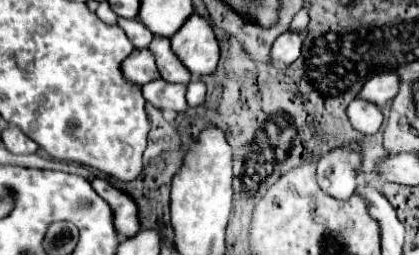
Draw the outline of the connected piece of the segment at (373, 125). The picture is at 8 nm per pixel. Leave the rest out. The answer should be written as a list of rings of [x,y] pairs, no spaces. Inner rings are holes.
[[[354,99],[348,109],[346,109],[346,115],[348,115],[348,121],[350,125],[360,131],[362,135],[374,135],[380,125],[382,125],[382,111],[380,107],[368,103],[368,101],[362,101],[362,99]]]

